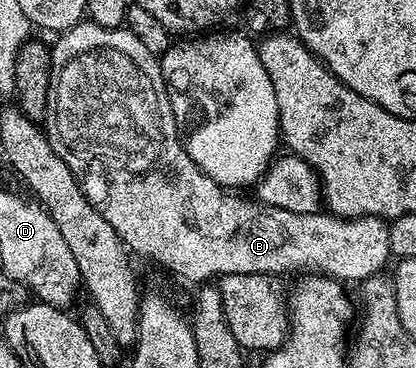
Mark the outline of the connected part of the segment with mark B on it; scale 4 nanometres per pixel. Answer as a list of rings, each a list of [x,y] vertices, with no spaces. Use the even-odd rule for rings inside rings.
[[[84,19],[71,29],[64,29],[58,34],[59,37],[50,46],[51,51],[51,82],[49,83],[49,95],[47,96],[47,115],[45,118],[45,132],[53,151],[57,155],[67,153],[67,149],[75,149],[75,153],[91,153],[91,157],[99,157],[95,165],[103,165],[103,157],[111,157],[115,165],[131,165],[135,169],[135,250],[136,254],[144,253],[147,257],[152,257],[159,265],[168,265],[179,277],[184,277],[187,281],[197,281],[196,283],[207,283],[212,279],[218,279],[225,275],[253,275],[254,273],[295,273],[300,271],[318,271],[320,274],[333,277],[336,281],[344,283],[362,283],[367,277],[373,276],[384,268],[383,264],[391,257],[389,247],[390,224],[382,217],[337,217],[330,211],[320,211],[313,214],[297,214],[296,212],[282,210],[281,207],[269,206],[251,199],[245,201],[241,197],[234,197],[234,192],[225,191],[224,186],[218,185],[187,153],[183,146],[183,138],[178,123],[175,122],[173,107],[169,103],[168,87],[163,82],[163,66],[160,58],[156,54],[149,52],[145,48],[145,43],[137,39],[130,29],[120,27],[110,29],[101,27],[90,19]]]

